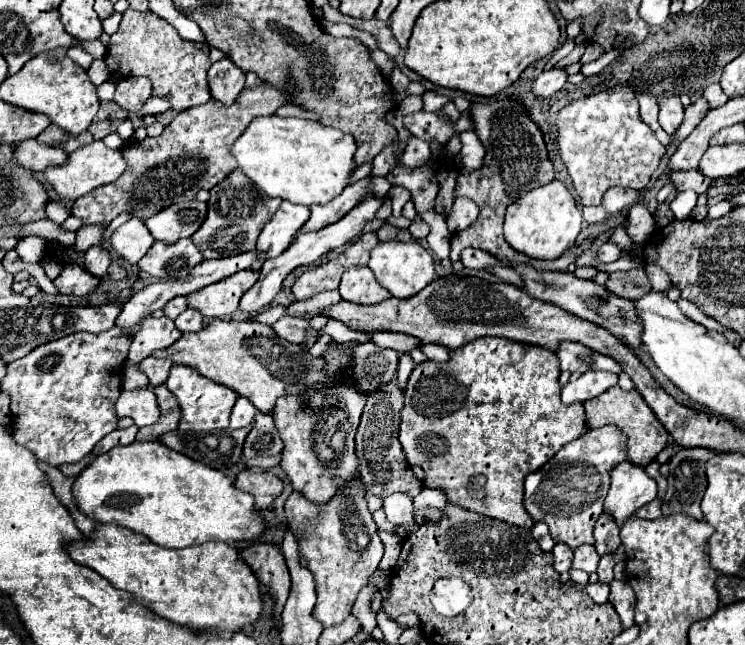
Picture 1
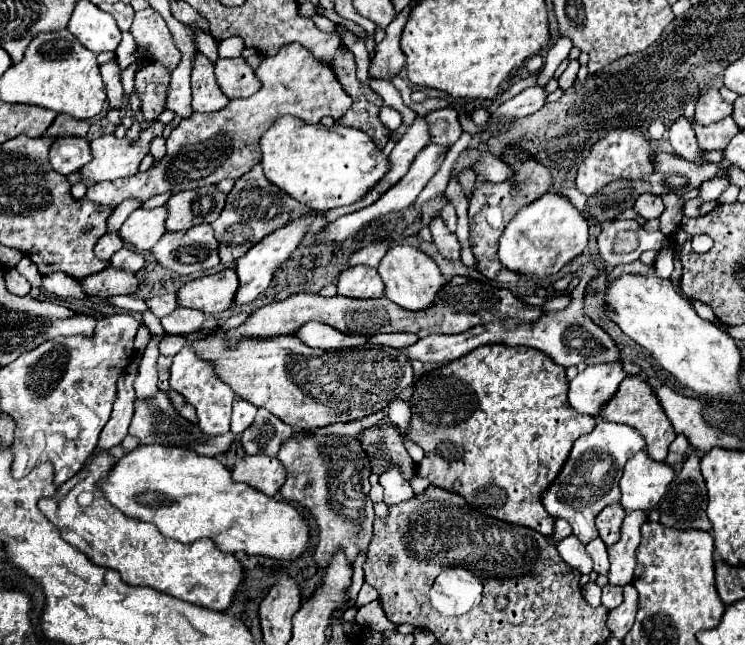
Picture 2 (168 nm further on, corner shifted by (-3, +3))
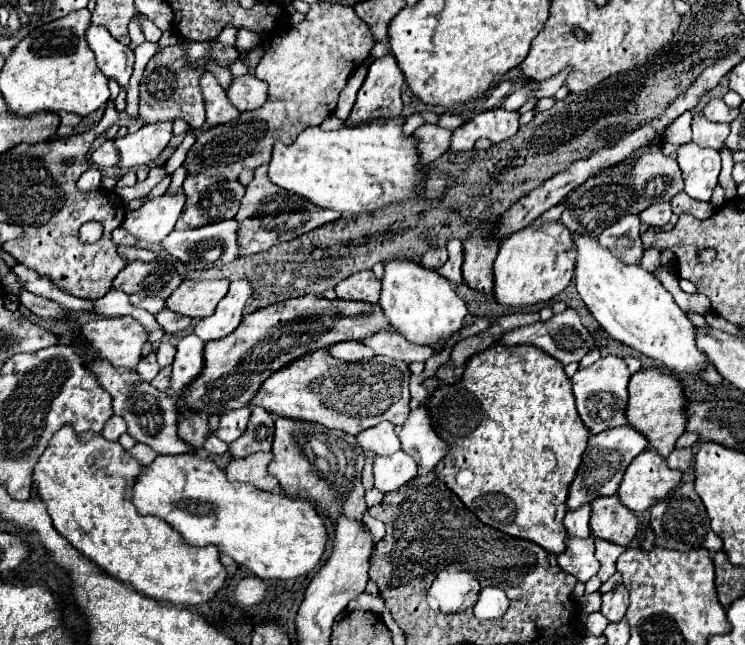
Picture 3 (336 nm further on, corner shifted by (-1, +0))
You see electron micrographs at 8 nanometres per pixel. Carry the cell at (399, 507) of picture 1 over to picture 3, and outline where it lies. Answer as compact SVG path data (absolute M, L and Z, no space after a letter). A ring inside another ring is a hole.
M401 449L387 457L375 455L373 475L375 475L375 487L383 493L389 493L417 475L417 463Z

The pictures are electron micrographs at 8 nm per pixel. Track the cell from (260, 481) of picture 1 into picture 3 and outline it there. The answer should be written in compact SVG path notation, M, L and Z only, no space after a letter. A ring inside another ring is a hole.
M257 451L243 459L233 459L227 465L225 473L227 473L229 481L245 481L245 483L253 483L261 491L273 491L279 485L279 481L277 481L277 477L267 473L269 459L271 459L269 451L267 453Z

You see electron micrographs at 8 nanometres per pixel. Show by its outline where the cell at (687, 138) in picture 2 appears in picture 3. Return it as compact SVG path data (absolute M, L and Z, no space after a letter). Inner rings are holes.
M685 143L677 151L677 163L683 171L683 191L697 201L711 201L721 171L719 153L715 149L701 149L695 143Z

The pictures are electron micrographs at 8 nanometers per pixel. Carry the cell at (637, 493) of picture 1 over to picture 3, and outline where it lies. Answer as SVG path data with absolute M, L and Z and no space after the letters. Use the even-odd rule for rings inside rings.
M647 447L627 467L617 493L627 509L641 513L665 499L679 485L681 477L681 471L669 469L667 459L653 447Z

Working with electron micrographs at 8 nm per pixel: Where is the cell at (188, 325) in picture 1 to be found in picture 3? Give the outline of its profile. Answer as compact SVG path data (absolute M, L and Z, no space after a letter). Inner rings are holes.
M165 309L165 311L161 311L159 315L157 315L157 323L165 329L165 333L179 333L179 331L183 331L183 329L187 329L189 327L189 323L191 323L191 317L185 317L185 315L177 315L177 313L173 313L173 311L169 311L169 309Z

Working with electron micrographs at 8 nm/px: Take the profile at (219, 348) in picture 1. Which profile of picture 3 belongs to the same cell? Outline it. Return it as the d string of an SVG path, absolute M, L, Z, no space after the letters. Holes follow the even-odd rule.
M325 349L313 351L303 355L301 359L293 361L291 365L283 367L281 371L275 371L259 389L259 393L253 399L253 405L261 405L263 409L279 415L279 417L293 417L303 421L315 421L329 429L341 429L349 435L357 435L369 427L379 425L381 421L391 421L393 425L399 425L401 419L409 415L409 367L403 361L395 361L389 357L373 357L367 361L341 361L331 357Z

